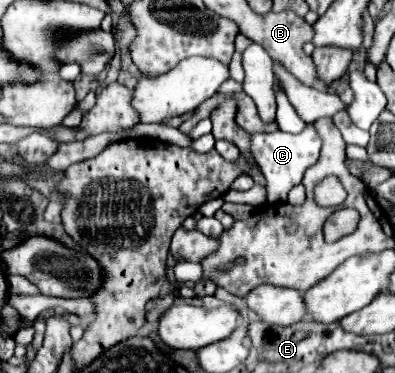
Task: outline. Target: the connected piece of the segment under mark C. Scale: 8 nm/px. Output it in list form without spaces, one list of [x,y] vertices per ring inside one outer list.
[[[308,123],[306,129],[298,135],[292,133],[284,133],[284,131],[274,131],[274,133],[252,133],[250,135],[250,151],[252,157],[256,159],[258,167],[262,169],[266,181],[268,181],[268,203],[286,203],[288,191],[294,185],[300,185],[304,171],[308,167],[312,167],[314,163],[318,163],[320,157],[320,149],[322,149],[322,139],[318,135],[318,131],[314,129],[314,123]]]

